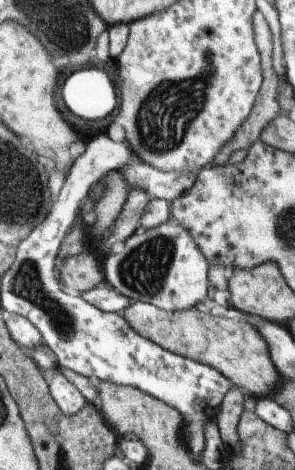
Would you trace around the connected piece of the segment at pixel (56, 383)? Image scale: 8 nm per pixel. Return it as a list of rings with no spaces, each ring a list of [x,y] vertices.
[[[60,368],[52,372],[49,392],[58,408],[66,416],[72,416],[81,412],[82,408],[87,404],[86,398],[80,394],[78,388],[70,380],[67,380],[61,374]]]

